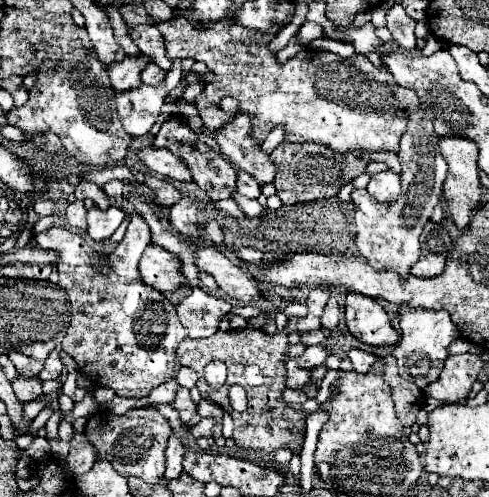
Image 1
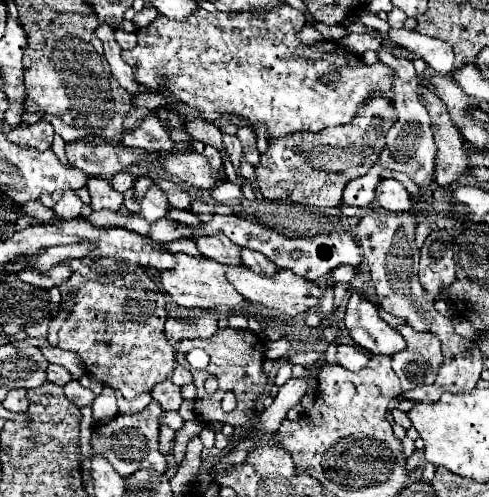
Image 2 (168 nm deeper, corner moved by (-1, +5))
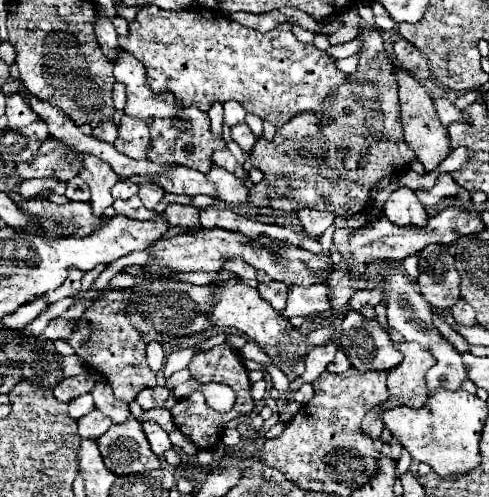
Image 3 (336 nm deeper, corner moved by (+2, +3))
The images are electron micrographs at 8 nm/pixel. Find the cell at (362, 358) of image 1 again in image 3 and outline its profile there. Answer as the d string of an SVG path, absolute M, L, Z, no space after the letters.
M340 348L340 350L336 352L336 358L328 364L328 372L336 372L336 374L340 374L340 372L346 372L350 366L352 366L352 364L350 364L348 356L346 356L344 350Z

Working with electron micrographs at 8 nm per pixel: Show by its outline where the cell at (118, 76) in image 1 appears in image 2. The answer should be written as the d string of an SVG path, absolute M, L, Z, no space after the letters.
M281 4L277 8L273 8L269 12L267 18L261 18L257 12L241 12L241 14L225 14L225 12L205 12L205 10L197 10L195 16L191 16L191 20L183 20L183 22L175 22L175 20L167 20L167 16L159 14L149 26L145 28L139 28L137 30L137 46L131 48L131 50L125 50L123 52L123 58L127 64L135 66L135 78L139 84L147 84L147 88L151 88L151 92L161 92L161 84L159 84L159 78L165 78L167 80L167 92L171 92L177 100L197 108L201 112L201 116L205 120L215 120L219 118L223 112L235 112L239 114L241 118L249 120L251 124L257 124L257 122L265 122L267 128L269 128L269 138L281 138L281 136L287 136L291 132L297 132L297 130L307 130L307 132L319 132L327 126L341 126L341 124L347 124L355 118L355 112L359 110L361 104L365 104L371 94L381 94L381 96L387 96L387 100L391 100L391 80L393 80L393 74L391 74L391 68L387 68L383 62L375 62L371 66L365 66L357 54L349 52L347 48L343 48L341 44L335 44L335 42L317 42L317 44L303 44L297 37L298 31L302 29L303 24L306 23L305 16L291 8L289 4Z

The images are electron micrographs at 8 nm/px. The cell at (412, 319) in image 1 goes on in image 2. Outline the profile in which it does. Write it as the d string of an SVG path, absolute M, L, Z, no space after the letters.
M405 324L397 326L397 332L407 342L407 348L393 356L393 370L401 378L403 390L433 384L443 362L439 340L429 332L415 332Z

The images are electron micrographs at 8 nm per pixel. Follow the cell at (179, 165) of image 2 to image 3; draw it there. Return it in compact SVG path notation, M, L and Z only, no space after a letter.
M214 164L206 172L206 180L216 186L216 196L220 200L224 200L226 204L244 204L244 202L248 202L246 186L234 174L230 174L228 170Z

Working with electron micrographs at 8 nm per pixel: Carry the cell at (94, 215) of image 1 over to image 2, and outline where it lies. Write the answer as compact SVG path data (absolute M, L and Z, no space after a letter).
M99 176L89 178L87 190L91 194L91 208L95 212L99 212L99 210L117 212L121 208L121 204L123 204L123 194L115 192L105 178L99 178Z

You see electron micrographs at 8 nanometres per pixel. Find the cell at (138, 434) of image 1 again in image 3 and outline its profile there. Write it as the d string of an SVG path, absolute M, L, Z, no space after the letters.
M130 416L122 424L112 424L106 434L98 438L104 464L114 474L136 474L160 468L160 458L148 446L142 422Z

